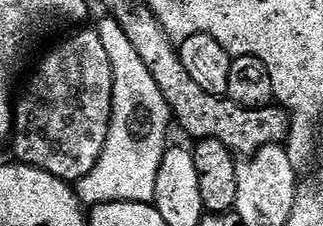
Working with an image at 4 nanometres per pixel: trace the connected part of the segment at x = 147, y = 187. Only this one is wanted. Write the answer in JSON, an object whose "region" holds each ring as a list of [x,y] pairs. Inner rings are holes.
{"region":[[[115,20],[99,23],[100,39],[110,56],[110,68],[114,72],[114,96],[110,132],[106,136],[106,148],[98,156],[98,164],[87,176],[75,183],[74,189],[85,207],[101,206],[107,202],[156,201],[158,168],[162,168],[165,150],[169,149],[168,125],[173,125],[172,109],[162,96],[162,88],[154,84],[150,68],[138,56],[130,36],[122,32],[122,24]]]}

